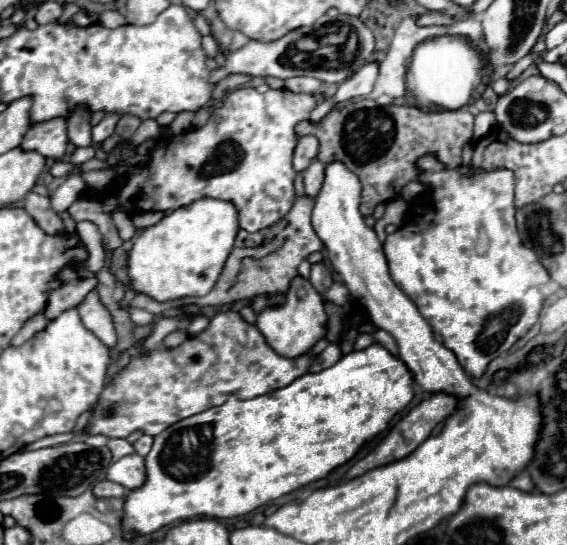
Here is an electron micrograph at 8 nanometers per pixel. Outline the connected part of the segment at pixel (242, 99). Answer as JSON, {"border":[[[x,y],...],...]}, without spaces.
{"border":[[[242,87],[226,95],[226,101],[222,107],[218,107],[214,113],[220,115],[220,119],[210,117],[208,123],[200,129],[192,129],[184,135],[162,139],[150,152],[150,161],[144,167],[130,167],[130,177],[126,183],[114,191],[106,191],[102,195],[90,195],[80,197],[68,211],[74,217],[74,221],[94,221],[104,237],[106,249],[116,249],[122,245],[122,239],[112,223],[112,213],[116,209],[122,209],[126,213],[138,213],[138,211],[172,211],[180,205],[188,205],[200,197],[214,197],[232,201],[240,213],[240,227],[246,231],[260,231],[278,219],[282,219],[288,209],[292,207],[292,201],[296,199],[294,193],[294,177],[296,171],[292,167],[292,153],[298,143],[298,135],[294,127],[300,121],[308,121],[310,113],[316,109],[318,101],[314,95],[306,93],[292,93],[286,89],[268,89],[266,93],[258,93],[252,87]]]}

